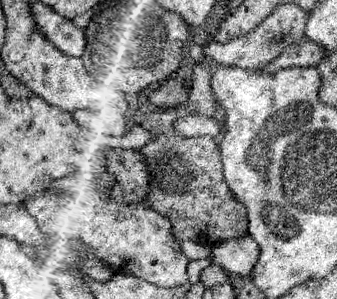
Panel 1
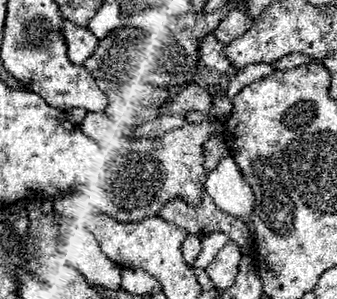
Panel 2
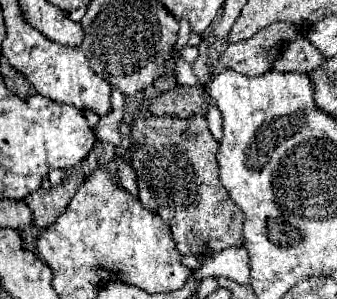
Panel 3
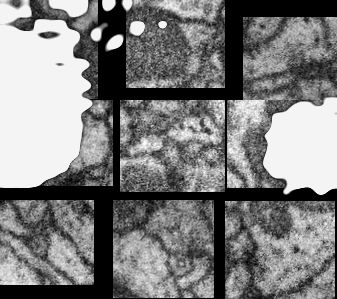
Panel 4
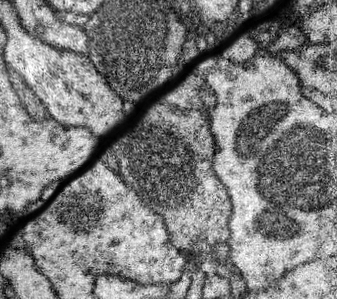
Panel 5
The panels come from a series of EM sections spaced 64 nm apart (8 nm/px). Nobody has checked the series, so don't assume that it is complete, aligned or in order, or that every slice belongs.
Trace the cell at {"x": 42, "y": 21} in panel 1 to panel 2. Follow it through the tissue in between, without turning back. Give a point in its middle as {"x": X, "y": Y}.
{"x": 82, "y": 43}

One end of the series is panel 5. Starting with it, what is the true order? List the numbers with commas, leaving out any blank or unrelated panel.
5, 3, 1, 4, 2

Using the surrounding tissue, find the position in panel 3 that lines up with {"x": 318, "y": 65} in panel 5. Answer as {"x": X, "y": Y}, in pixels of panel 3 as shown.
{"x": 330, "y": 81}

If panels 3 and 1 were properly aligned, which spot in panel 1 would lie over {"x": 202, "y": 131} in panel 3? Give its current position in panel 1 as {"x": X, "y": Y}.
{"x": 204, "y": 124}

